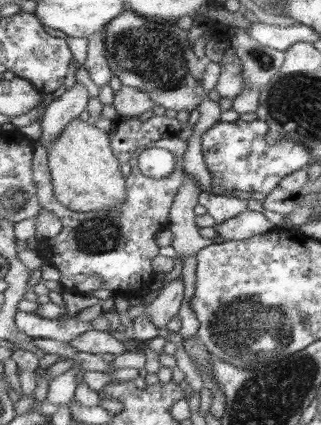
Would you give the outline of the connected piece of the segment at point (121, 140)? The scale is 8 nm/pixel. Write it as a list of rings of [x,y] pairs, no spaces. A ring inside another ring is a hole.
[[[153,115],[143,121],[137,117],[118,118],[109,133],[110,146],[119,160],[126,163],[137,148],[163,138],[177,138],[184,127],[177,118],[168,118],[166,115]]]

